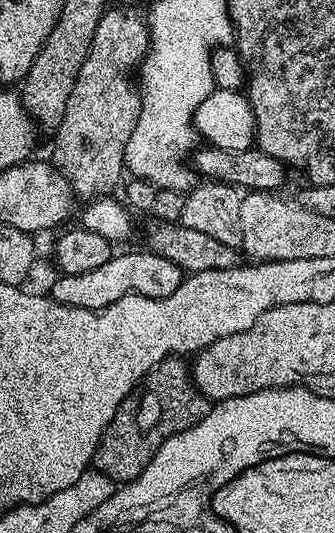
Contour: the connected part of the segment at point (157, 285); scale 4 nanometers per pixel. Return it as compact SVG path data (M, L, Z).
M128 251L125 255L113 254L106 265L94 269L91 273L78 273L77 275L57 274L52 283L50 297L62 305L70 305L78 309L106 309L106 305L114 305L127 295L141 295L151 299L170 297L174 289L183 281L185 272L181 271L174 261L166 261L166 257L158 257L153 251Z

